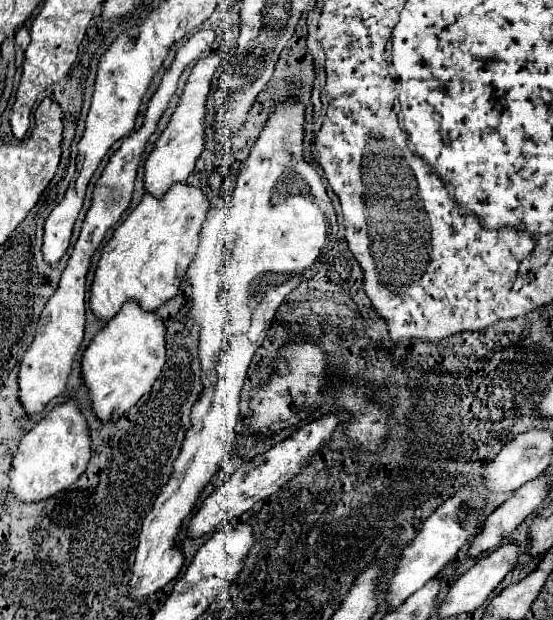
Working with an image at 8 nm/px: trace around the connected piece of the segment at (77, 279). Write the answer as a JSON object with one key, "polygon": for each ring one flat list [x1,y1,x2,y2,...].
{"polygon":[[212,28,208,30,198,30,196,34,192,34,186,44,178,50,176,60,172,62,170,70,164,74,160,88,156,90,156,94,152,96,152,100,148,102,148,112,144,116,144,124,140,130,136,130,132,136,124,138,120,148,112,154,110,162,106,164,102,176,96,182,94,194,92,194,92,206,86,214,86,220,82,224,80,230,80,238,74,246,74,252,64,268,60,286,56,290,56,294,46,302,42,318,40,318,40,326,36,330,34,342,30,344,30,348,26,350,24,358,22,358,22,366,20,366,20,376,18,376,18,386,20,386,20,402,26,408,26,412,38,414,42,412,42,408,56,396,60,396,66,388,66,380,72,372,72,364,76,358,78,348,84,342,84,326,86,326,86,276,90,270,90,262,94,252,98,250,98,246,102,244,106,232,110,228,114,228,118,224,118,220,122,218,124,210,130,206,132,200,132,192,134,192,134,182,136,182,136,174,138,174,138,164,140,158,144,154,144,148,150,140,150,136,156,132,158,120,162,118,162,114,166,112,166,108,172,104,172,98,176,94,178,88,178,80,184,72,184,68,198,60,206,50,212,48,216,40,216,32]]}

